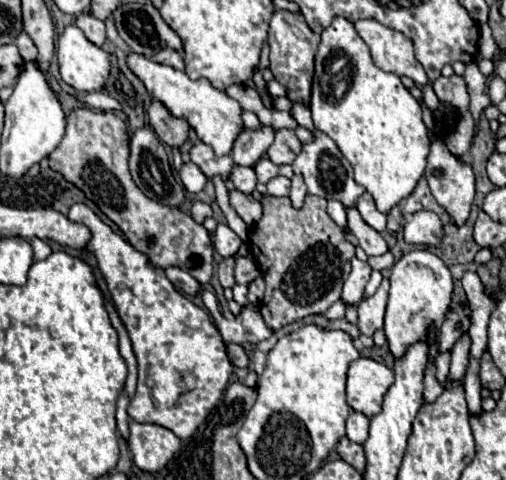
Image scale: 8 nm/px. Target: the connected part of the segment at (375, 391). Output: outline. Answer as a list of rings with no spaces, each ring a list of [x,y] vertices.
[[[356,359],[348,367],[348,383],[346,383],[346,397],[348,405],[364,413],[366,417],[372,417],[380,413],[382,399],[388,387],[394,383],[394,371],[388,369],[382,363],[376,363],[374,359]]]

